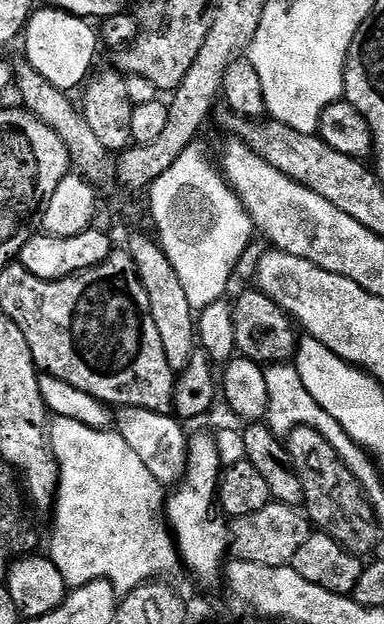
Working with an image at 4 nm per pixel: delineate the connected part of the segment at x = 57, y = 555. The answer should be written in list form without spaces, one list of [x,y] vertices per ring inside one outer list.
[[[57,416],[49,422],[49,434],[50,450],[53,451],[54,457],[58,460],[58,495],[52,510],[54,538],[50,541],[48,556],[52,563],[56,563],[56,567],[60,567],[60,575],[64,575],[67,586],[71,590],[75,590],[93,581],[110,581],[118,594],[125,595],[155,579],[170,579],[173,573],[183,572],[184,562],[171,530],[164,520],[163,509],[168,496],[167,490],[156,479],[156,475],[152,475],[152,471],[148,471],[148,467],[144,467],[144,462],[136,456],[132,447],[128,447],[128,443],[124,443],[122,436],[117,431],[111,431],[110,429],[94,430],[92,427],[85,426],[84,423],[76,422],[75,419]]]

